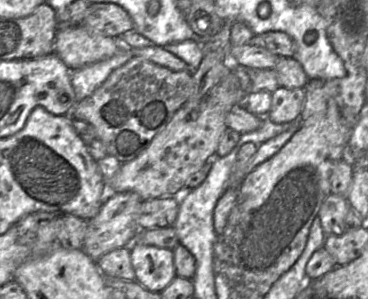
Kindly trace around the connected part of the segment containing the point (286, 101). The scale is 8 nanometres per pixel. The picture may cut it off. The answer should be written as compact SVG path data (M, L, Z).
M280 86L272 93L272 104L268 118L274 123L293 123L299 120L306 93L304 88Z

